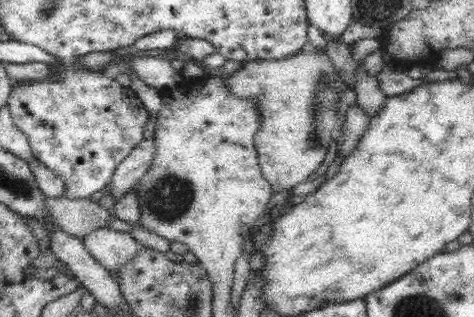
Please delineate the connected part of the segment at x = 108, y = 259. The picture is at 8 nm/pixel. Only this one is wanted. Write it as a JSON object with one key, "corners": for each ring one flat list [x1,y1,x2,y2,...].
{"corners":[[110,226,96,229,82,239,86,251,108,271,118,271,124,262,132,260,146,246,138,245,128,232,115,231]]}

